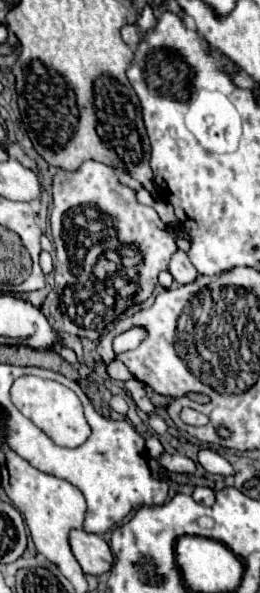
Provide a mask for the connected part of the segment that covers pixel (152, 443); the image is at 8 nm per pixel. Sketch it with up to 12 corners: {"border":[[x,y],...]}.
{"border":[[158,438],[146,440],[146,454],[160,458],[164,448]]}

